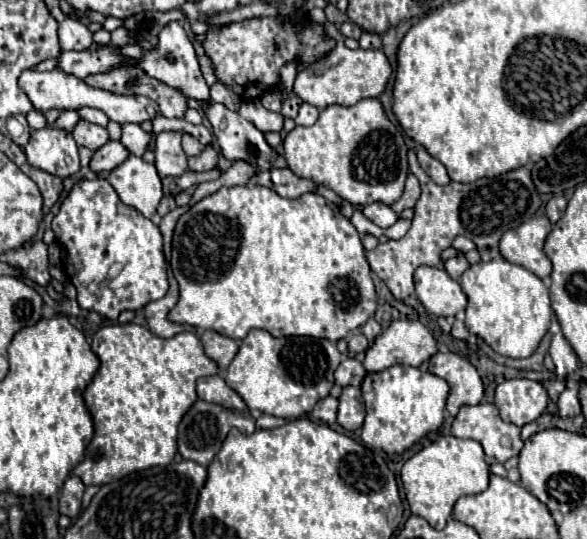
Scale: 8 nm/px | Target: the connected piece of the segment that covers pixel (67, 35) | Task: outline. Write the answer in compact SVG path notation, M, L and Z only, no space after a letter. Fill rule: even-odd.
M65 17L59 25L59 43L63 51L85 51L93 45L93 31L85 23Z

